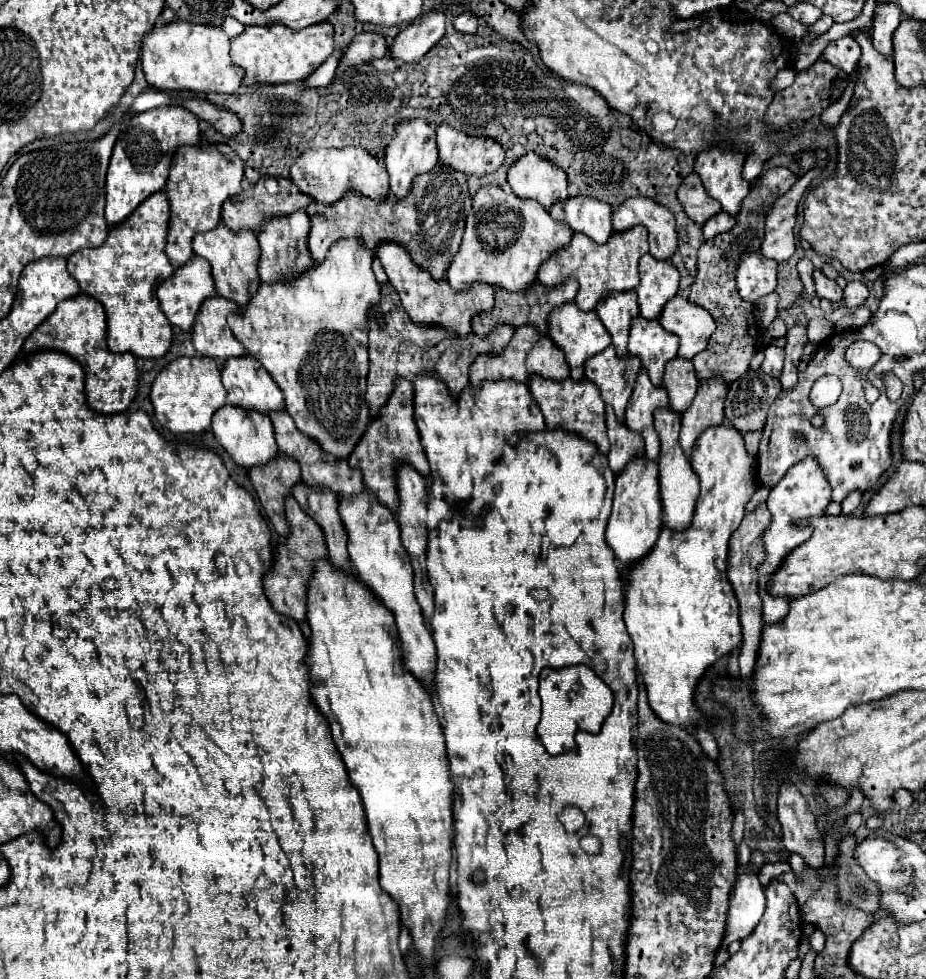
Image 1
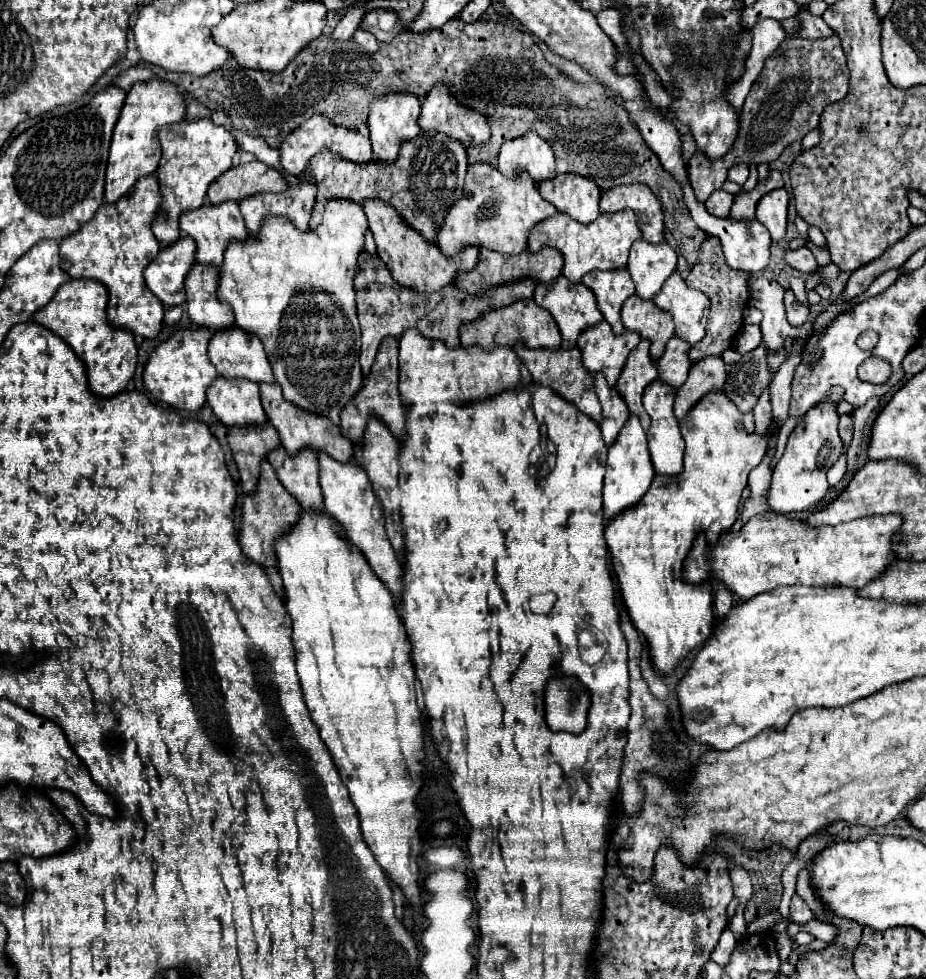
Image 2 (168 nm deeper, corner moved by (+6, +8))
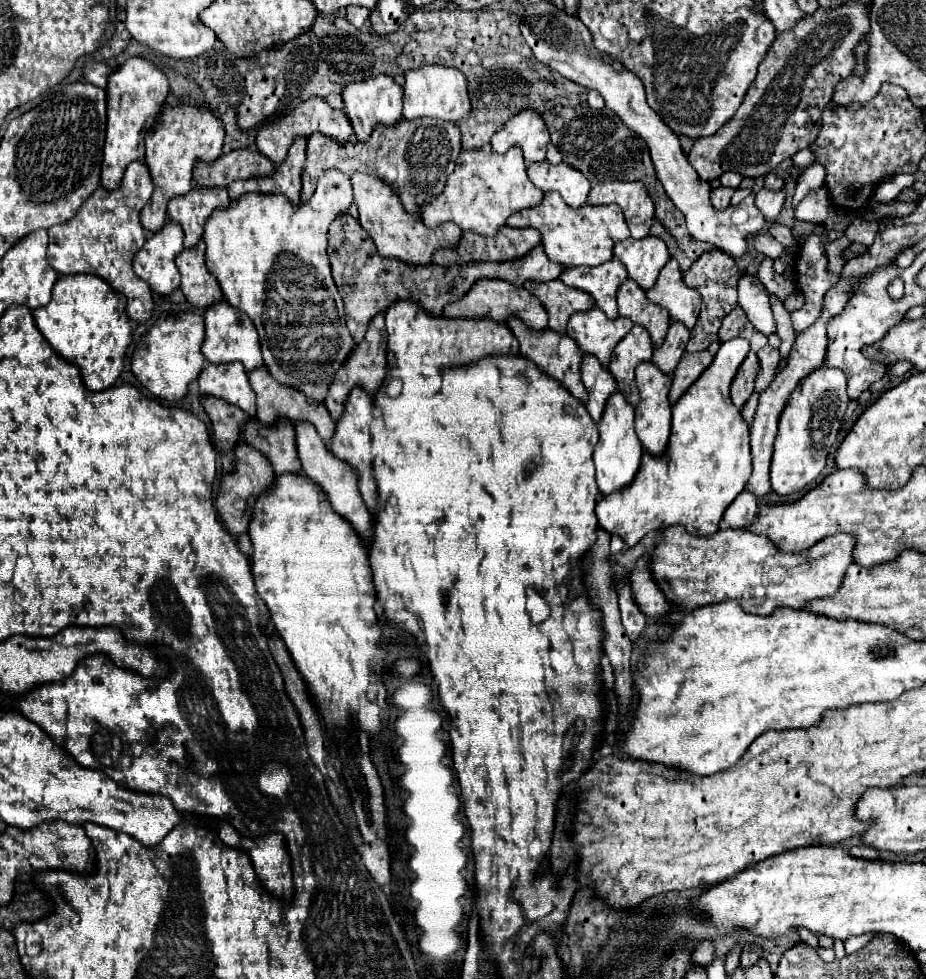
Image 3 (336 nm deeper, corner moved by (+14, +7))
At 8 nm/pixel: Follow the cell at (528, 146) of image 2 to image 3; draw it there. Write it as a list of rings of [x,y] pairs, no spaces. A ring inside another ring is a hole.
[[[524,111],[492,137],[492,151],[506,153],[510,147],[520,147],[526,163],[542,163],[548,141],[548,131],[536,111]]]

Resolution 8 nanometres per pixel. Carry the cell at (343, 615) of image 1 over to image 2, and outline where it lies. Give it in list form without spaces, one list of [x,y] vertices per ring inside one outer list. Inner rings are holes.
[[[300,510],[296,526],[284,536],[280,534],[274,542],[284,588],[284,608],[292,618],[296,670],[310,716],[358,810],[360,830],[368,848],[386,876],[402,888],[412,904],[418,904],[420,870],[416,860],[422,852],[422,812],[416,806],[416,796],[427,779],[424,776],[420,708],[416,700],[416,672],[410,664],[410,642],[396,612],[392,592],[372,572],[364,554],[350,544],[344,534],[344,528],[326,512],[308,514],[308,510]]]

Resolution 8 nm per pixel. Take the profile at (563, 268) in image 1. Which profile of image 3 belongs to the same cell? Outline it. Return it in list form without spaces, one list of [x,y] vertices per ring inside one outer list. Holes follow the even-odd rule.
[[[546,195],[544,203],[540,207],[534,207],[532,211],[518,211],[508,219],[508,227],[526,229],[534,227],[542,233],[542,245],[550,261],[560,263],[564,269],[576,267],[576,265],[602,265],[612,259],[614,255],[614,243],[620,239],[628,239],[630,231],[624,219],[624,213],[616,205],[604,205],[604,207],[592,207],[584,205],[580,211],[568,207],[560,195]]]

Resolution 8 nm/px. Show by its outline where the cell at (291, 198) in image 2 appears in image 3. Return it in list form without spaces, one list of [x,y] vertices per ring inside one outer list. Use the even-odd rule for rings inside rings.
[[[296,139],[296,143],[288,151],[288,159],[280,167],[276,167],[270,179],[236,181],[232,183],[232,187],[228,187],[230,199],[238,201],[248,193],[262,193],[262,195],[284,195],[286,199],[290,199],[292,205],[298,205],[302,193],[304,163],[306,163],[306,141]]]

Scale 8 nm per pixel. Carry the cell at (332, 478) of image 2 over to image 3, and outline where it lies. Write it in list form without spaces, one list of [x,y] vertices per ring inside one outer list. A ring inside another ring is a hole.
[[[296,423],[296,445],[298,445],[298,455],[302,461],[302,471],[304,475],[308,475],[328,497],[330,507],[344,517],[354,531],[358,533],[358,537],[362,539],[362,543],[366,547],[370,547],[372,543],[372,515],[370,511],[364,507],[364,501],[360,499],[360,491],[358,491],[358,475],[356,471],[352,471],[352,467],[348,467],[348,463],[336,459],[326,447],[324,441],[320,439],[320,435],[316,435],[316,429],[312,427],[312,423]]]

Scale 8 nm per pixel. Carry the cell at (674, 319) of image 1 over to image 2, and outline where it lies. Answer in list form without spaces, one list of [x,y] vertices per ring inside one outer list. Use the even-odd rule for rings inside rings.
[[[672,272],[668,282],[664,282],[660,294],[656,294],[652,300],[658,308],[672,312],[676,336],[690,344],[696,344],[704,338],[710,300],[704,292],[688,288],[680,272]]]

